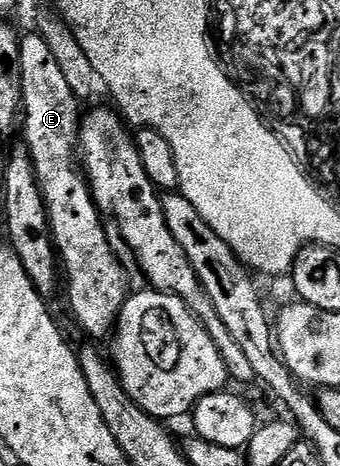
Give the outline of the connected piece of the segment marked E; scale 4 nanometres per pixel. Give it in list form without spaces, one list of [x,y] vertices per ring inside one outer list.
[[[29,30],[21,36],[19,46],[19,70],[21,71],[21,107],[23,109],[24,143],[29,146],[29,155],[33,159],[33,168],[37,171],[37,181],[45,199],[45,209],[49,211],[49,225],[53,231],[53,246],[57,250],[63,284],[69,287],[69,308],[77,319],[77,324],[86,332],[86,337],[108,337],[114,331],[121,307],[130,295],[131,287],[125,281],[125,268],[113,257],[113,248],[109,245],[109,236],[105,233],[103,213],[93,201],[93,190],[88,179],[79,167],[79,137],[81,134],[82,109],[77,96],[67,84],[66,76],[58,65],[54,53],[36,30]]]

